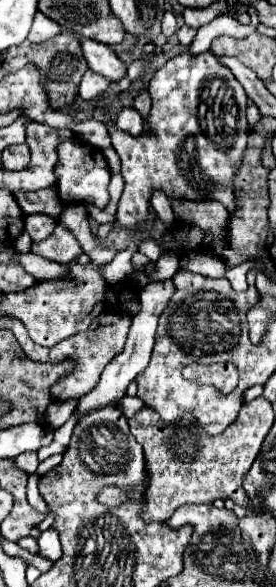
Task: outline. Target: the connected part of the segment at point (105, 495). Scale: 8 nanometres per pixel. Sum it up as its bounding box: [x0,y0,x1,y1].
[97,486,129,508]

